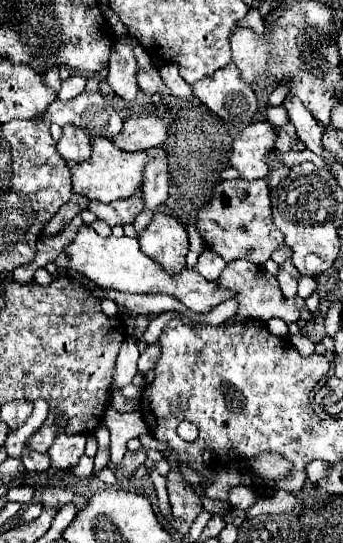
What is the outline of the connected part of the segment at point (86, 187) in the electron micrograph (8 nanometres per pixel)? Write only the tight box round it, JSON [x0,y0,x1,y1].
[71,137,169,203]

